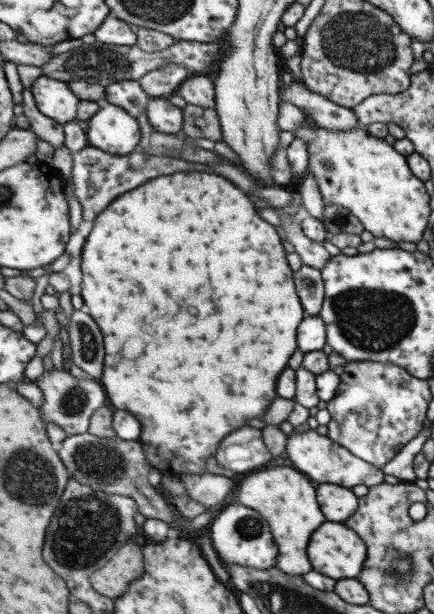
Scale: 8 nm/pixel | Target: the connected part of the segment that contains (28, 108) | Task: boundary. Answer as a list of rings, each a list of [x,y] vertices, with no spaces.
[[[24,90],[24,115],[30,121],[32,130],[41,140],[48,142],[54,150],[65,146],[63,124],[55,122],[52,118],[42,115],[38,110],[31,90]]]

